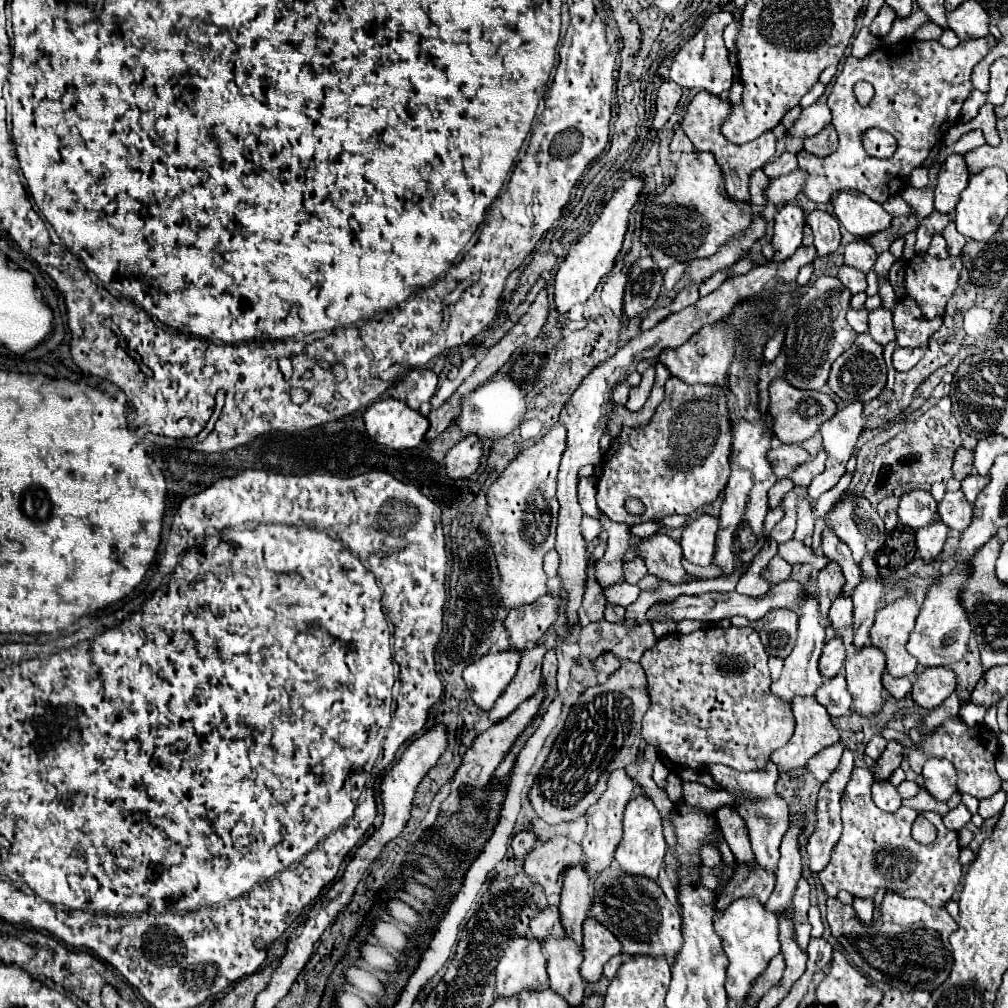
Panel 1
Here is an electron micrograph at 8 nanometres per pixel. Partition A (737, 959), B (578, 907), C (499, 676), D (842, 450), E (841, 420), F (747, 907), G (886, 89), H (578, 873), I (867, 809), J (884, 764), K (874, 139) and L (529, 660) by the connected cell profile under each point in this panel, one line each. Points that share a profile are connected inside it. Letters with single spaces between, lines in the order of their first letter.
A F
B H
C
D E
G
I
J
K
L

